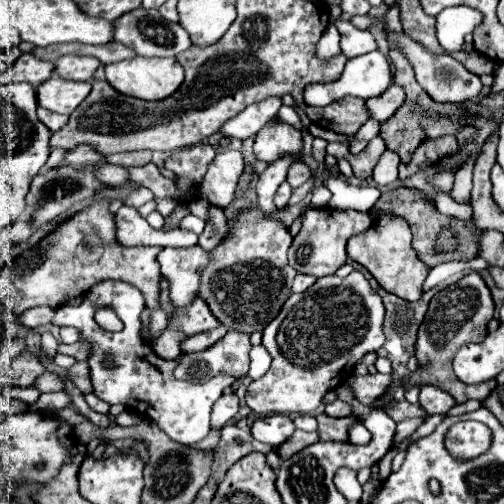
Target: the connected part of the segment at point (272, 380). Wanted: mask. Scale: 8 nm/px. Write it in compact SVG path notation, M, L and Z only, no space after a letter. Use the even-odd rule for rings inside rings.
M358 270L346 278L318 278L306 292L292 294L262 334L262 344L272 356L272 366L264 378L248 386L246 404L256 414L314 412L326 392L336 390L354 372L362 356L376 352L384 344L382 320L382 300Z

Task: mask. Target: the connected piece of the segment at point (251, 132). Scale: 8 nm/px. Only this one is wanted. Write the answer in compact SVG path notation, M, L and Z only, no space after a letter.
M270 98L270 100L262 100L260 104L252 104L238 116L230 118L228 124L220 128L220 134L226 138L238 138L238 140L252 138L256 136L260 126L266 124L268 118L276 116L280 106L282 106L280 98Z

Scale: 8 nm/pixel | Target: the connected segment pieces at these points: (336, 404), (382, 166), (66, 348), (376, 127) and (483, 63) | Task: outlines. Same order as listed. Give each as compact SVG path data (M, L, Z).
M334 400L334 402L326 404L326 406L324 406L324 412L326 412L328 416L334 416L334 418L352 416L352 410L348 408L348 404L344 404L344 402L340 402L340 400Z
M386 150L374 168L374 174L372 174L374 182L378 186L386 186L394 182L398 178L398 164L400 164L400 156L392 150Z
M76 342L76 344L60 344L58 346L60 354L70 354L78 360L88 360L88 356L92 354L92 346L88 342Z
M368 120L366 124L364 124L364 128L360 128L360 132L358 132L358 136L356 136L356 140L372 140L376 134L380 132L380 120Z
M460 52L460 56L454 56L456 60L460 60L468 72L472 74L492 74L496 62L488 60L486 56L480 56L480 52Z

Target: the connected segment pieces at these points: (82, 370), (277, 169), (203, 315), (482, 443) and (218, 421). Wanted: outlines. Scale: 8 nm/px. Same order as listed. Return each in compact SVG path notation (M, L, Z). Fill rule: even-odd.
M76 362L76 364L70 368L70 376L72 376L72 382L74 382L84 394L94 392L92 380L90 380L90 368L88 368L88 362Z
M284 156L284 158L268 164L266 170L258 176L258 182L256 182L258 206L264 212L268 212L268 214L272 214L276 210L274 204L272 204L272 198L274 198L278 186L286 180L286 172L288 172L290 164L292 164L292 158L290 156Z
M194 298L190 306L178 308L168 318L168 330L180 330L190 336L198 332L206 332L216 326L218 326L218 320L208 312L208 306L200 298Z
M458 422L446 436L446 448L460 458L476 458L490 446L490 432L480 422Z
M222 394L216 404L212 406L212 428L222 428L230 418L234 418L238 412L238 398L236 394Z

